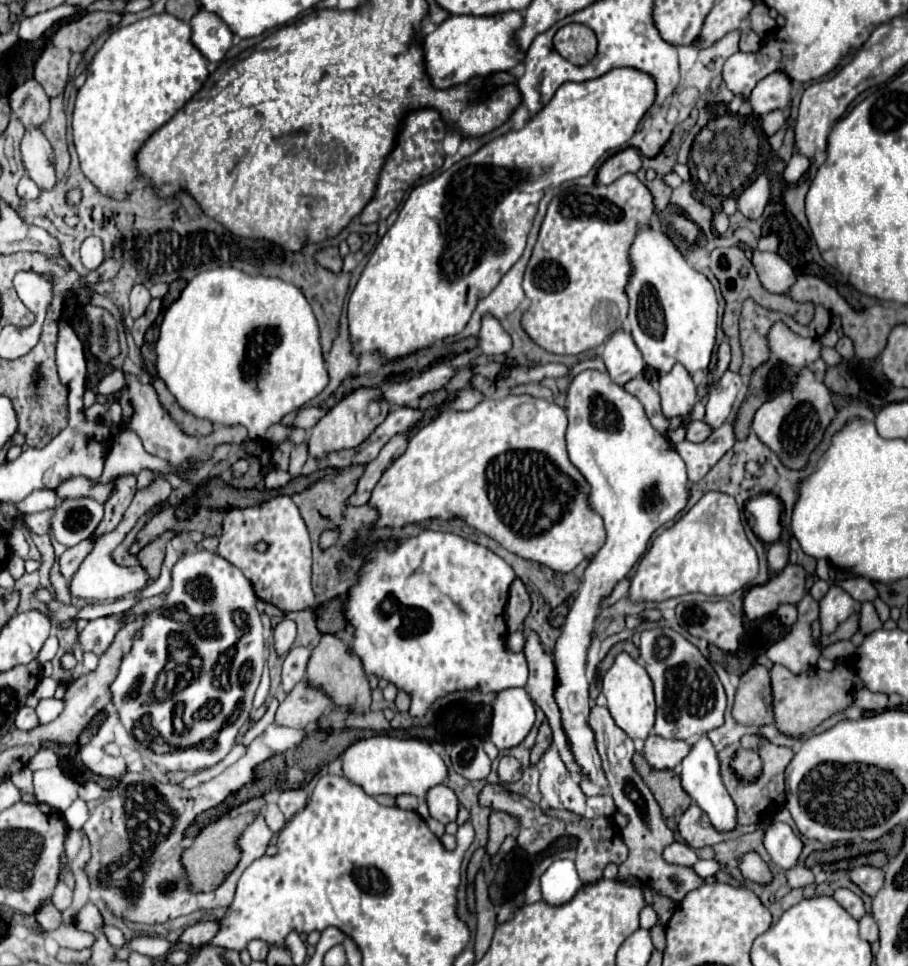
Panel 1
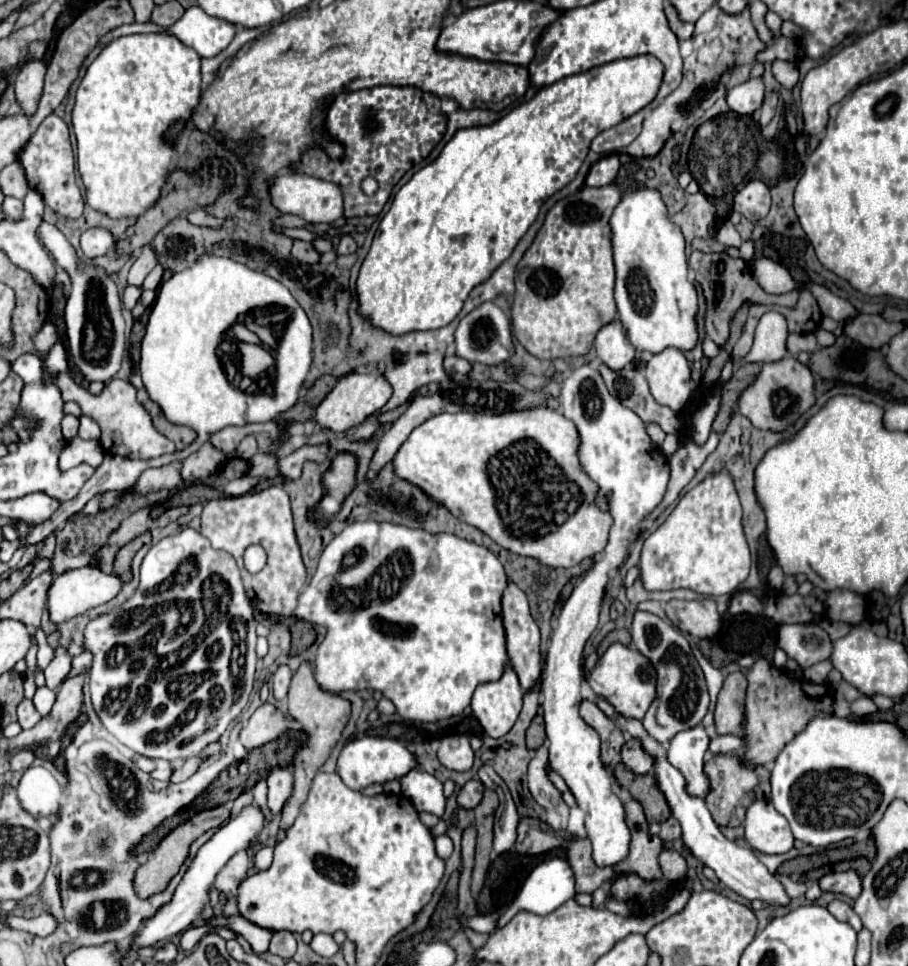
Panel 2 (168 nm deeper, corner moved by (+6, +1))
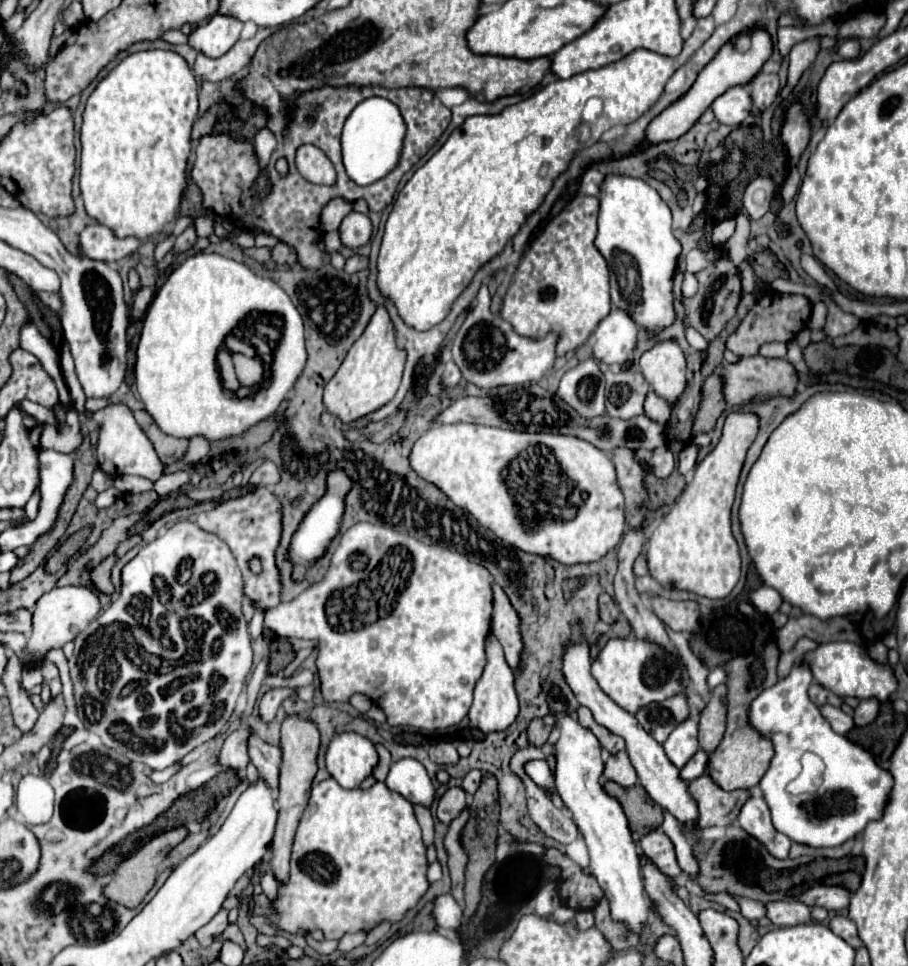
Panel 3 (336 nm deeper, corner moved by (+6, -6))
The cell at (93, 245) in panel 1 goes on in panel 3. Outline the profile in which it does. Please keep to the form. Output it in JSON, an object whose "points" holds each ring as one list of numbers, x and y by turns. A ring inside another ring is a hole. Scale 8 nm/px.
{"points":[[90,224,80,232,80,244,88,258,112,262,112,260,120,260,132,254,144,242,136,238,116,238,110,228,102,224]]}

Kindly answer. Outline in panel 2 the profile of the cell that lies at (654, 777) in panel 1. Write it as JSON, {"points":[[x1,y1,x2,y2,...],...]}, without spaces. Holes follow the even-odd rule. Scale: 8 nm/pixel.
{"points":[[616,763,614,767,614,777,616,781,630,791,634,799,638,799,644,807,644,813,650,823,662,823,668,817,672,817,672,811,666,803,666,797,658,789,656,777,654,775,634,775,624,763]]}

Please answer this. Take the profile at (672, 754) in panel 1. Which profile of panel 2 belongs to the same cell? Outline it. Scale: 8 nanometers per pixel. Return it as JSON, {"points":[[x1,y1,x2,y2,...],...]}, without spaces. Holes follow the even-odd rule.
{"points":[[630,739,622,747,622,761,634,773,650,773,654,769,654,757,646,753,640,739]]}

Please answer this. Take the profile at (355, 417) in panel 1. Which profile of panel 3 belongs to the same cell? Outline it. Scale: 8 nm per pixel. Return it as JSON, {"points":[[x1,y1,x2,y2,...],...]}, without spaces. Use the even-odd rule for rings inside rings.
{"points":[[378,306,364,334,354,342,342,366,338,368,334,378,326,384,324,388,326,410,336,414,342,422,352,422,378,410,380,406,390,402,390,398,394,398,400,386,404,364,406,364,406,352,396,344,394,322,390,320,388,310,384,306]]}

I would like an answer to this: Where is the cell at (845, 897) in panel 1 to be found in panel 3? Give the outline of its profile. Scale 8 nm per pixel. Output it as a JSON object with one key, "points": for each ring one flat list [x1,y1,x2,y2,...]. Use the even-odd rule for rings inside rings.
{"points":[[836,916,836,918,832,918,830,930,832,930,834,934,838,934,842,940,846,940,854,950,858,950,858,948,862,946,862,940,858,938,856,926,854,926,854,922,852,922,850,918,846,918,846,916]]}

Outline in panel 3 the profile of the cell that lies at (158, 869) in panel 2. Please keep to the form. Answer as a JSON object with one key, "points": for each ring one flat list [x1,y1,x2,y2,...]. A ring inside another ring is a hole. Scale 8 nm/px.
{"points":[[174,828,174,830,168,830,168,832,164,832,164,834,156,836,156,838,152,838,150,842,146,842,138,852,134,852,130,858,122,860,122,862,116,866,114,876,112,876,112,880,104,886,104,892,102,892,102,894,104,894,108,900,118,902,118,904,122,904,122,906,126,906,126,908,136,908,136,906,142,902,142,898,146,896,146,892,152,888,154,878,156,878,156,868,158,868,158,864,164,862,164,858,166,858,166,854,170,852,170,848,174,848,178,842,182,842,184,836,186,836,186,830,184,830,184,828]]}

